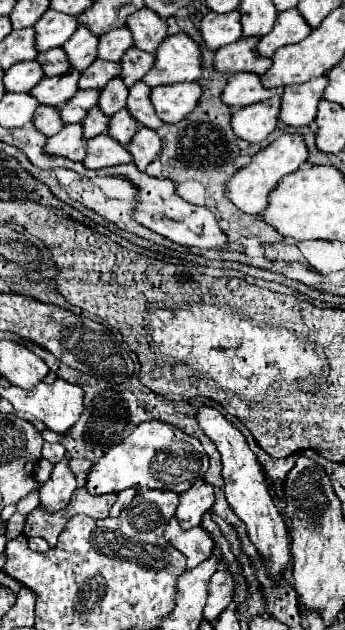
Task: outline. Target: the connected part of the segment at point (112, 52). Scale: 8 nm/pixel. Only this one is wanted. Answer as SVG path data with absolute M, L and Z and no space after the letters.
M127 27L121 29L113 29L105 35L99 37L99 45L97 45L97 59L105 59L105 61L119 61L121 55L133 47L133 39L131 39L131 31L127 31Z

